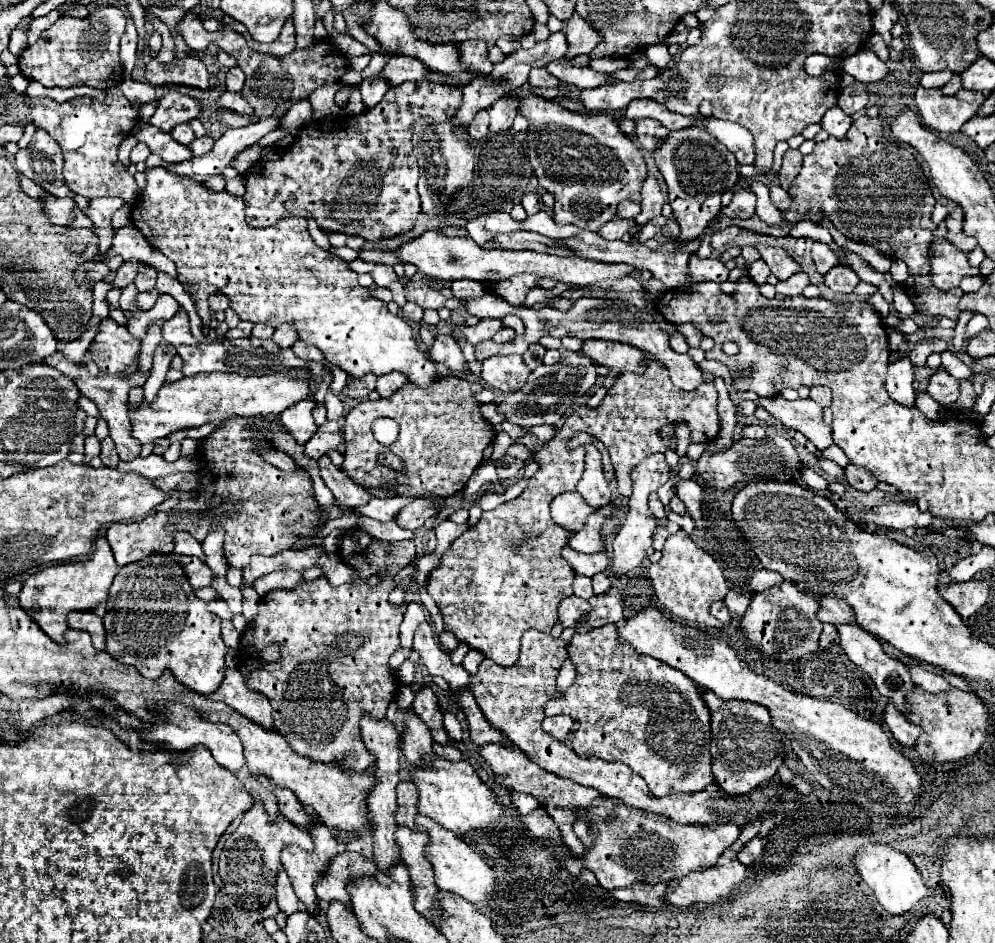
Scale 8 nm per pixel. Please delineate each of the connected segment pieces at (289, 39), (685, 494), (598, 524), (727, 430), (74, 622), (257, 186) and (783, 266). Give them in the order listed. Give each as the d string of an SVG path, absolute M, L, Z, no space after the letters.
M288 18L288 22L282 28L282 34L278 36L276 42L272 42L272 44L260 44L254 38L250 38L248 46L252 50L256 50L256 52L266 52L266 54L272 54L272 56L284 56L284 54L290 54L296 48L296 36L294 34L296 34L294 22L292 22L292 18Z
M680 478L676 484L676 496L686 504L688 514L696 520L698 528L704 528L702 524L702 486L696 478Z
M600 510L600 514L590 516L586 522L588 524L584 526L584 530L580 530L580 532L570 536L570 540L568 540L570 546L574 550L580 550L580 552L585 554L602 552L604 544L600 540L600 530L602 530L602 524L604 524L604 512Z
M714 380L716 390L718 390L718 414L720 414L720 434L714 440L714 444L718 446L728 446L732 442L732 434L736 428L736 406L730 400L730 394L726 390L726 382L724 380Z
M74 612L68 616L68 626L76 630L86 630L92 636L92 644L98 650L104 650L104 624L102 618L98 618L94 612Z
M404 82L392 86L382 102L358 116L340 116L328 124L306 124L296 136L292 146L276 148L266 158L258 160L246 174L246 218L256 228L266 228L276 224L280 216L314 216L322 230L340 230L346 234L358 234L364 240L390 238L394 234L408 232L420 212L418 194L418 164L412 156L410 136L412 122L420 118L431 118L434 124L452 118L460 108L462 90L456 86L442 86L434 82Z
M756 244L762 260L770 266L770 270L774 272L774 276L778 280L786 280L790 278L792 274L800 272L800 264L784 250L784 248L778 248L778 246L766 246L766 244Z

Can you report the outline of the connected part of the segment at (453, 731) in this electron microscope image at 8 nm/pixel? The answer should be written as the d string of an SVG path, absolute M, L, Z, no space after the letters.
M452 710L444 712L444 728L452 736L452 740L462 740L462 726Z

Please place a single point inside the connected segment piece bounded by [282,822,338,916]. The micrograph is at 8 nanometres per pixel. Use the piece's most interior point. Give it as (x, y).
(304, 870)

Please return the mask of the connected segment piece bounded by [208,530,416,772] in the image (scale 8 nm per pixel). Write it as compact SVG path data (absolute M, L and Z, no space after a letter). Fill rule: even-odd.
M354 530L354 532L348 532L348 534L342 536L338 554L342 556L342 560L344 560L348 566L358 572L362 580L366 580L366 578L374 576L374 574L376 574L376 576L384 576L384 580L382 580L378 586L370 588L368 584L342 584L342 586L332 586L326 578L318 578L318 580L312 580L312 582L302 582L302 584L296 586L294 590L276 590L276 592L266 594L266 596L260 600L260 610L258 610L256 620L248 624L248 628L246 628L246 632L244 632L244 636L242 636L242 644L246 644L246 646L242 646L244 656L242 656L240 666L236 666L236 668L226 668L226 676L224 676L220 688L218 688L216 692L212 692L208 698L226 702L226 704L232 706L234 710L238 710L242 716L250 718L252 722L256 722L256 724L260 724L260 726L264 726L264 728L272 728L272 716L274 716L274 728L280 730L280 734L286 736L288 744L290 744L294 750L298 750L300 754L304 754L304 756L308 756L308 758L316 758L318 762L344 760L344 766L346 766L346 768L352 768L352 770L358 770L358 772L366 772L366 770L370 770L370 768L374 766L374 760L376 760L376 758L372 758L372 752L362 744L362 738L360 738L360 720L362 720L362 716L370 716L370 718L382 720L382 718L386 716L388 704L390 704L392 700L396 700L396 696L398 696L398 692L400 692L398 676L396 676L394 670L390 668L388 658L400 648L398 628L400 628L400 622L402 622L402 618L404 618L404 608L406 608L406 604L404 604L404 606L392 606L392 604L388 602L388 594L394 590L392 576L394 576L400 568L404 568L406 564L410 564L410 560L414 560L414 556L416 556L416 546L414 546L414 540L402 540L402 542L394 542L392 550L386 552L386 548L384 548L384 544L382 544L380 540L376 540L374 536L370 536L370 534L362 532L362 530ZM248 646L250 646L252 650L256 650L256 652L264 650L266 646L268 646L268 650L264 650L264 654L254 654L254 652L248 650Z

